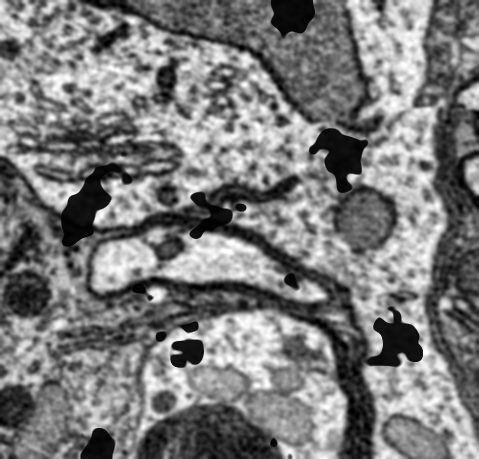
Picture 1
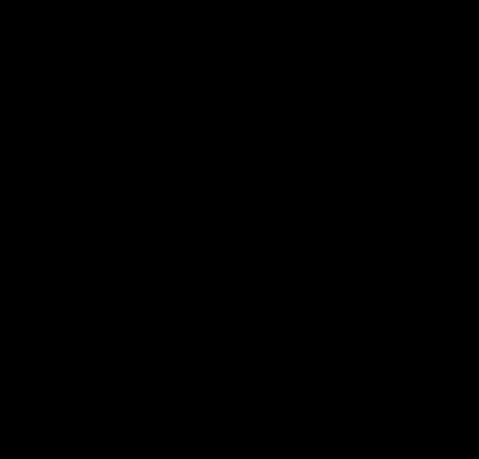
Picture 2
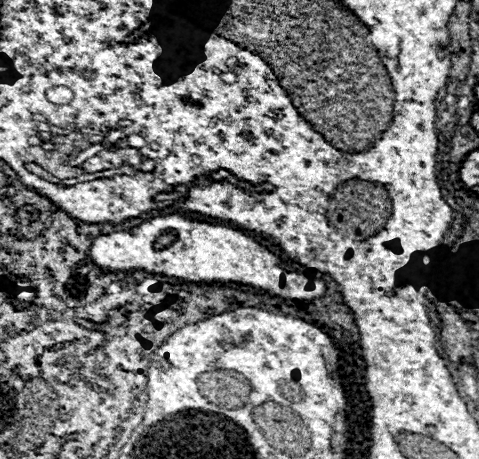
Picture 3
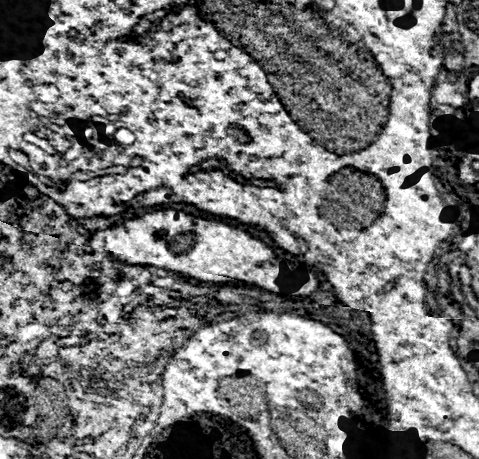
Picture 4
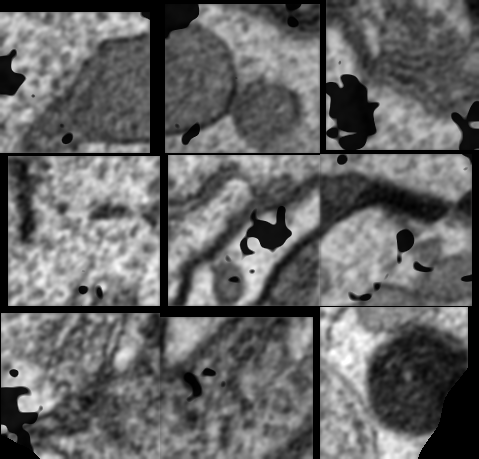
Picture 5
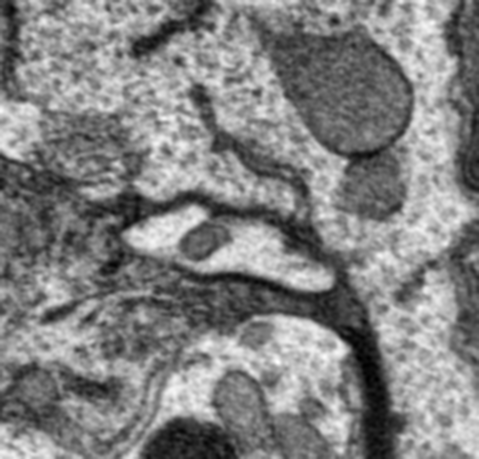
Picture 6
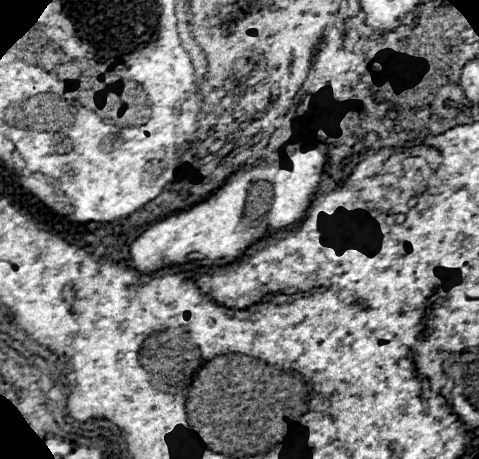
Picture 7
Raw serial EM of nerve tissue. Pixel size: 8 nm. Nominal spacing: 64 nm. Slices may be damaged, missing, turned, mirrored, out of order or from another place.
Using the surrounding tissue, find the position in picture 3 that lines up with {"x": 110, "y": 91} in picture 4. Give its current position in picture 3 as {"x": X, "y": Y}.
{"x": 120, "y": 93}

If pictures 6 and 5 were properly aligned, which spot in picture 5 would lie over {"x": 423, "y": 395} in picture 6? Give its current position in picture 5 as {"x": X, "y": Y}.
{"x": 456, "y": 164}

